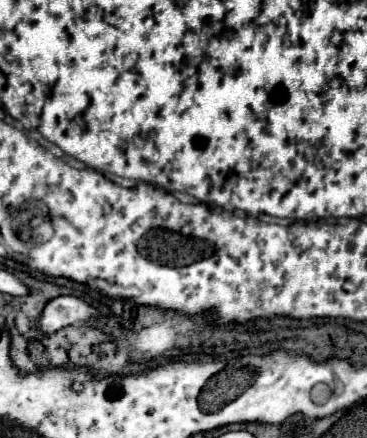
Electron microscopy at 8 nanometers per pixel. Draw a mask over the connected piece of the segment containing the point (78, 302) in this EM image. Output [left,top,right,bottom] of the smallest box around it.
[35,296,95,334]

